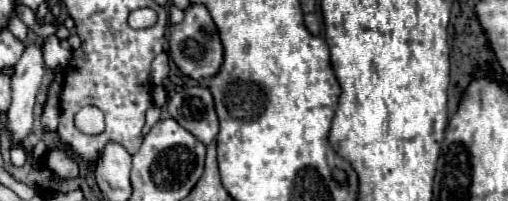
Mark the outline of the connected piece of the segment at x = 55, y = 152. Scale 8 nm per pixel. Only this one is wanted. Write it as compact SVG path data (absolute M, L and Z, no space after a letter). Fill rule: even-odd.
M51 149L45 157L45 165L47 169L51 169L55 175L69 179L69 177L77 177L79 175L79 167L77 161L67 157L63 149Z

